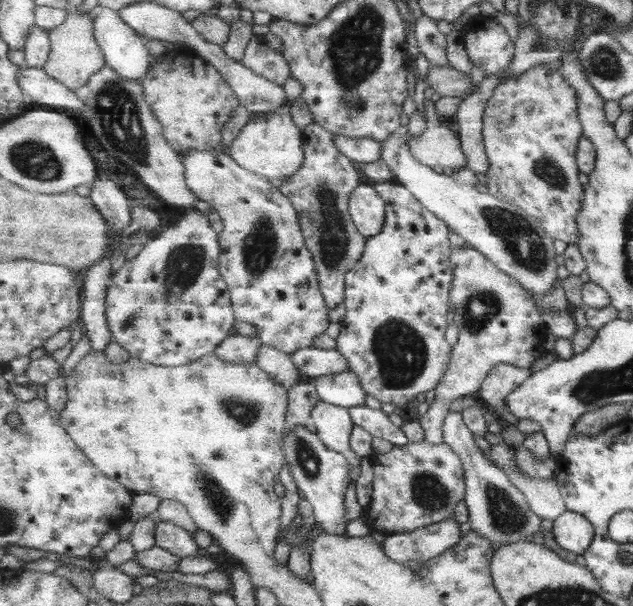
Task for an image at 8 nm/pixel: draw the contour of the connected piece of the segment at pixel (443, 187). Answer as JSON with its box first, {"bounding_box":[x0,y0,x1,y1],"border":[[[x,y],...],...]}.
{"bounding_box":[381,125,562,297],"border":[[[400,125],[400,129],[396,129],[387,140],[381,142],[381,159],[387,163],[389,169],[394,174],[394,181],[398,184],[405,185],[413,194],[426,206],[432,213],[445,221],[446,225],[454,234],[463,238],[474,249],[478,249],[486,254],[504,273],[510,274],[515,280],[521,284],[536,297],[544,297],[548,291],[552,291],[556,281],[562,282],[558,279],[558,263],[556,263],[557,250],[555,248],[555,239],[550,237],[542,226],[541,221],[526,213],[525,209],[504,201],[502,198],[496,197],[488,190],[482,189],[479,185],[465,186],[454,181],[449,175],[449,172],[442,172],[433,167],[424,165],[418,161],[412,153],[409,144],[409,128],[408,125]]]}

